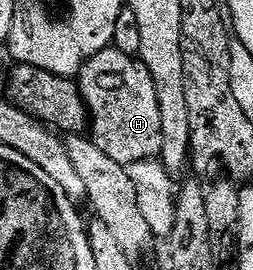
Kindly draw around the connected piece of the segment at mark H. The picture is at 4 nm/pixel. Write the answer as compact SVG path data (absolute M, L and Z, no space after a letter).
M108 49L97 53L81 68L77 82L89 112L89 137L97 149L101 149L101 153L124 165L158 156L161 149L161 108L157 105L157 89L153 89L153 77L149 77L149 69L145 69L142 61L136 56Z

